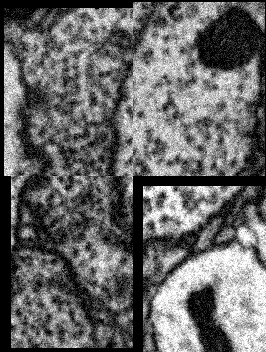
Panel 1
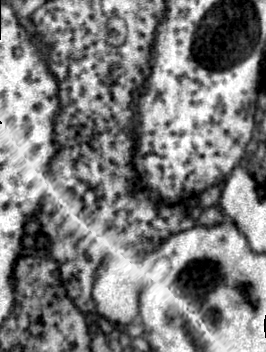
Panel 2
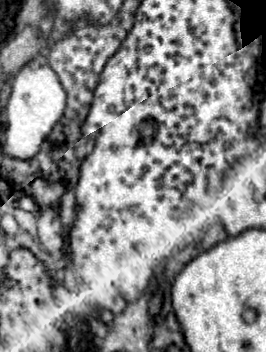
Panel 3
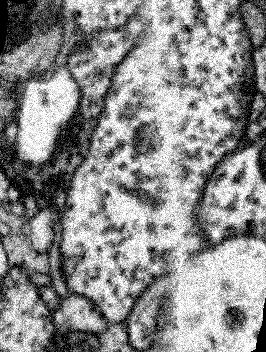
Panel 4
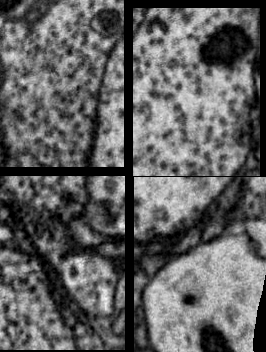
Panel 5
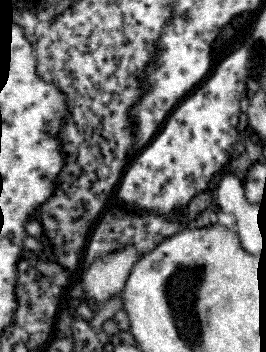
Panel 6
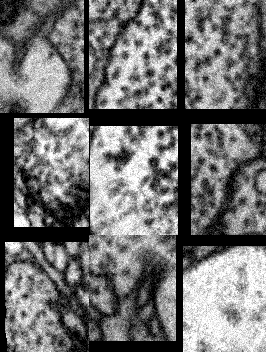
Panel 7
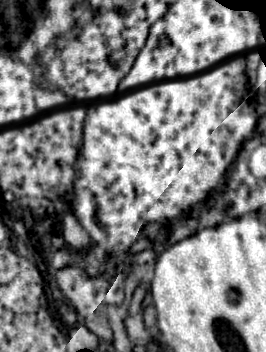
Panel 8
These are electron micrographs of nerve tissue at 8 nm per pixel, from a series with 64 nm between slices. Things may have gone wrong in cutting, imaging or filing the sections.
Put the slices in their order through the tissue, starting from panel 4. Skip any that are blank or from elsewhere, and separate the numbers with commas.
4, 3, 7, 8, 5, 1, 6, 2

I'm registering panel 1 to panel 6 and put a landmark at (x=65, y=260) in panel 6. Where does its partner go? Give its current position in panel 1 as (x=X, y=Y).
(x=62, y=248)

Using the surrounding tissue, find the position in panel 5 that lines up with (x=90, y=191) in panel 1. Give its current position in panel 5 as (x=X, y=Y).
(x=71, y=192)

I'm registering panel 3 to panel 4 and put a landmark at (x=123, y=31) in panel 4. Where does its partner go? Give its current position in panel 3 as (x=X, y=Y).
(x=107, y=35)

